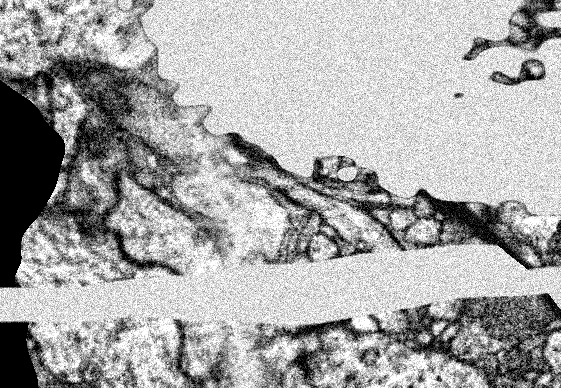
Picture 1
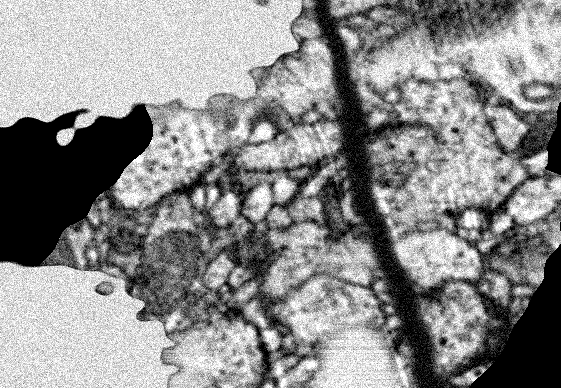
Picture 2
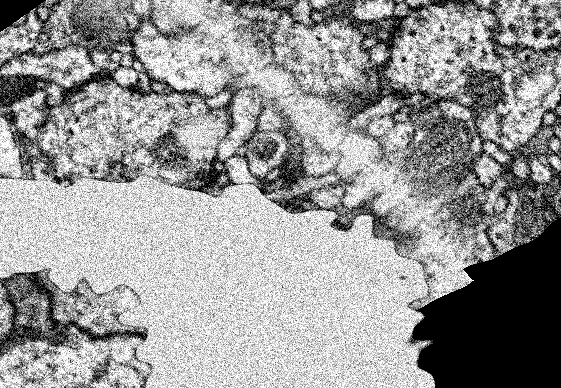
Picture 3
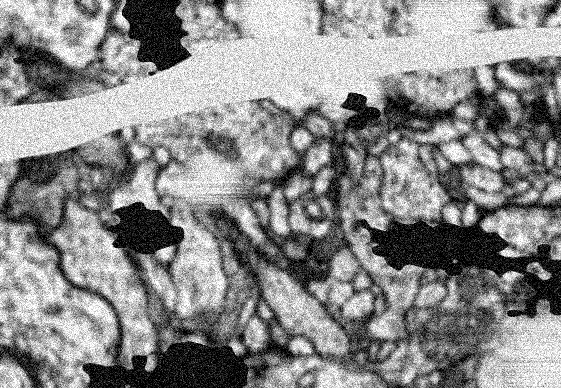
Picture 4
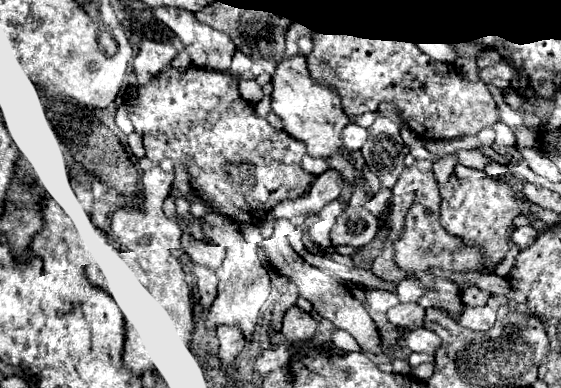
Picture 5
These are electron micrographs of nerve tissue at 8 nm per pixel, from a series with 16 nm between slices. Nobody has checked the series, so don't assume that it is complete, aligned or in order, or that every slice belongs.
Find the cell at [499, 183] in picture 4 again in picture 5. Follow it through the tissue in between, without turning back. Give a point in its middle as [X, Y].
[547, 199]

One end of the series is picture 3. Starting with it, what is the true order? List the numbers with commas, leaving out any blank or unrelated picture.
3, 5, 2, 1, 4

